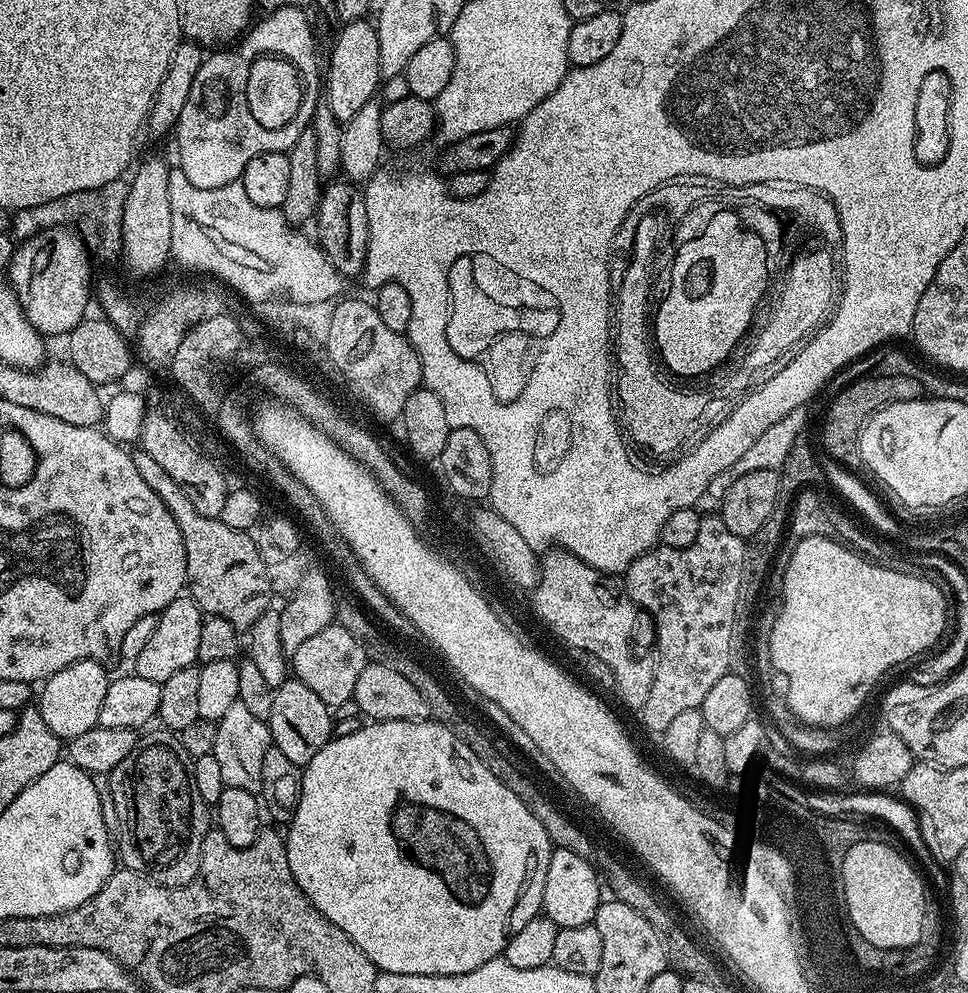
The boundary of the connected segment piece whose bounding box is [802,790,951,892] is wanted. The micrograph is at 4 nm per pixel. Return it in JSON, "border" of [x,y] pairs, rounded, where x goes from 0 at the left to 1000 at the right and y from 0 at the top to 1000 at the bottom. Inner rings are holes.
{"border":[[[845,796],[839,798],[839,801],[830,803],[829,810],[836,819],[847,819],[851,822],[871,823],[871,822],[885,822],[888,824],[898,824],[908,829],[913,829],[923,836],[930,844],[931,849],[937,850],[942,854],[943,863],[947,869],[954,874],[958,885],[963,888],[967,895],[975,896],[975,898],[982,895],[982,887],[978,875],[968,869],[964,861],[961,860],[960,853],[957,852],[956,845],[952,844],[950,829],[947,828],[946,820],[937,807],[929,803],[921,803],[921,800],[915,798],[885,798],[886,800],[874,800],[868,796]]]}

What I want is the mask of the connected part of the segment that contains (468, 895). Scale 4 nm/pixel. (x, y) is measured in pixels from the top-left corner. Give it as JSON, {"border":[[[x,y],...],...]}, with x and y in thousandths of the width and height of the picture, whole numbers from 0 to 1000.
{"border":[[[447,723],[380,727],[366,739],[340,745],[333,755],[329,755],[329,759],[324,759],[324,763],[320,763],[318,769],[313,770],[312,776],[312,800],[302,821],[302,829],[295,834],[298,867],[304,888],[308,888],[322,911],[341,928],[345,928],[345,933],[349,933],[349,937],[353,937],[353,941],[357,941],[393,979],[464,983],[494,977],[494,973],[513,966],[520,960],[525,944],[531,938],[529,921],[536,910],[541,926],[559,921],[570,848],[538,805],[525,796],[462,730]]]}

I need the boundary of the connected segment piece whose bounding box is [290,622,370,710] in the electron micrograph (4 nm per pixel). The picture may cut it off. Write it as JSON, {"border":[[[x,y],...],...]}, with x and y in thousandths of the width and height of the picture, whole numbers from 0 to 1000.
{"border":[[[348,626],[337,630],[337,634],[329,634],[324,642],[308,651],[308,655],[300,661],[300,673],[305,684],[320,691],[320,695],[324,695],[324,699],[329,699],[329,703],[333,703],[333,707],[337,707],[344,715],[353,711],[353,707],[364,704],[370,679],[374,679],[381,667],[374,651]]]}

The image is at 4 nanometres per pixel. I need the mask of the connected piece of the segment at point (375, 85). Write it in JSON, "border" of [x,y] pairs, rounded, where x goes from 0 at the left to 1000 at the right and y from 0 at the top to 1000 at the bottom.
{"border":[[[373,18],[370,20],[361,20],[358,23],[354,25],[355,29],[352,30],[351,33],[347,36],[347,41],[343,44],[343,65],[339,68],[339,77],[337,73],[337,80],[334,82],[333,85],[333,101],[337,108],[342,111],[345,115],[345,119],[352,123],[358,123],[360,121],[364,120],[366,115],[370,114],[370,111],[373,111],[374,107],[377,105],[382,104],[386,101],[386,98],[389,96],[390,90],[395,84],[395,78],[393,76],[393,67],[390,66],[390,34],[388,33],[388,25],[387,23],[381,22],[379,24],[379,19]]]}

